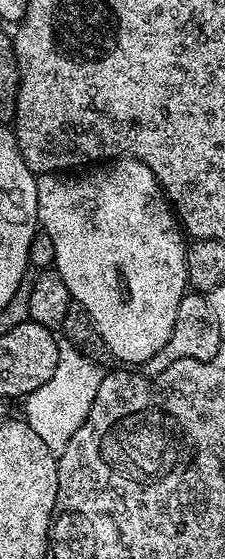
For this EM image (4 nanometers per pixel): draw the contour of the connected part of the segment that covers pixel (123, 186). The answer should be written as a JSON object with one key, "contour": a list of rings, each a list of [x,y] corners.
{"contour":[[[119,158],[105,166],[98,166],[95,172],[86,172],[83,176],[78,174],[63,174],[61,172],[43,172],[37,177],[36,186],[36,206],[38,207],[38,222],[41,231],[52,238],[52,247],[56,249],[54,267],[58,269],[60,278],[64,278],[64,286],[68,286],[70,299],[90,315],[94,328],[98,332],[98,337],[102,340],[105,351],[111,352],[118,360],[123,360],[126,366],[141,366],[152,358],[172,338],[172,330],[176,326],[176,310],[180,310],[182,297],[188,291],[186,276],[186,249],[188,245],[187,237],[180,227],[180,221],[170,203],[166,198],[165,192],[158,184],[156,174],[144,166],[144,162],[131,160],[129,158]]]}

